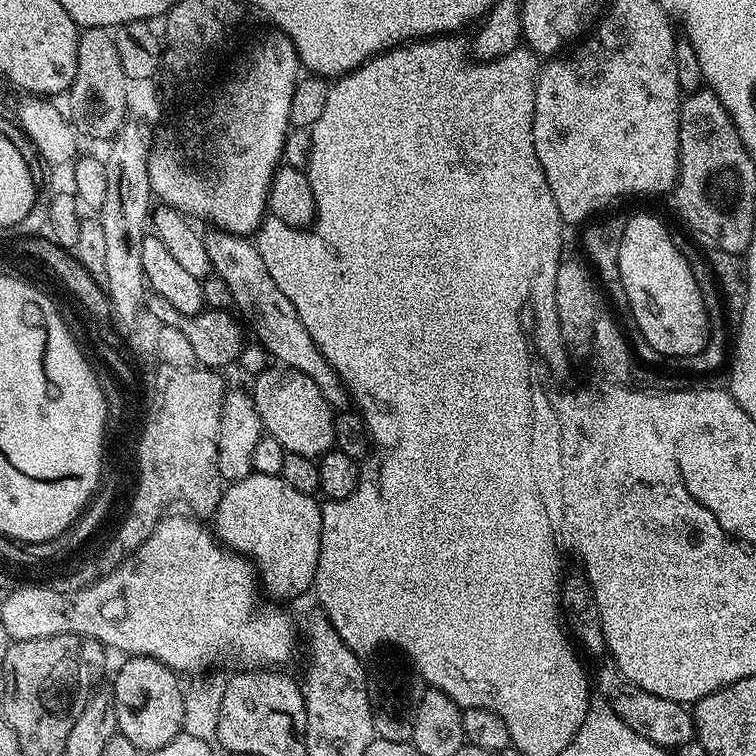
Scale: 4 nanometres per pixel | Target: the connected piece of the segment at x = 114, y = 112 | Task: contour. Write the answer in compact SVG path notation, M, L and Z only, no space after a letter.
M85 28L80 33L80 70L76 83L70 89L72 108L76 116L97 136L105 142L111 141L124 125L124 117L128 115L126 98L130 95L130 82L126 78L126 70L122 70L122 61L118 54L115 35L106 28Z

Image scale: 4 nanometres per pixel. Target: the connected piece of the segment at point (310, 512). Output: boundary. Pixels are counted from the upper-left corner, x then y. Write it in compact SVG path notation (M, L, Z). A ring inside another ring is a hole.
M252 472L241 480L231 481L223 489L220 505L214 510L214 516L216 516L214 532L231 551L251 558L258 568L260 563L259 571L262 576L264 571L264 576L268 579L268 588L274 595L300 596L307 588L309 591L316 582L322 538L322 514L320 513L322 504L318 501L316 496L307 496L302 494L302 490L294 490L294 486L289 486L280 475L271 476Z

